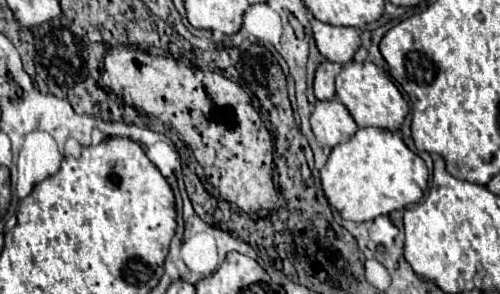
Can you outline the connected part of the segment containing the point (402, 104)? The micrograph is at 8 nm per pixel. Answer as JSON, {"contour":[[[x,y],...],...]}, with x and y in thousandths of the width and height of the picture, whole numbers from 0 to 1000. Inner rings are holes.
{"contour":[[[740,204],[724,218],[696,211],[684,224],[684,245],[672,265],[672,327],[684,340],[684,354],[696,367],[696,381],[704,388],[704,401],[720,435],[752,429],[752,435],[772,435],[780,449],[792,449],[820,381],[816,347],[780,272],[780,252],[756,231],[752,218],[744,218]]]}

